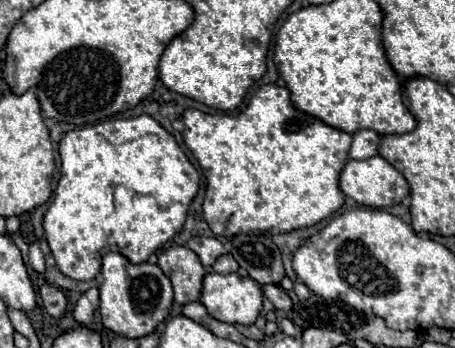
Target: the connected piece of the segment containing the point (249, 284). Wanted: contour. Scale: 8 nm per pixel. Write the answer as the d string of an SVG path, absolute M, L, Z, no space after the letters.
M208 271L202 281L202 293L200 293L200 303L206 307L208 315L222 321L222 323L242 323L242 325L252 325L260 311L262 311L262 289L252 277L240 277L238 273L230 275L220 275L214 271Z

